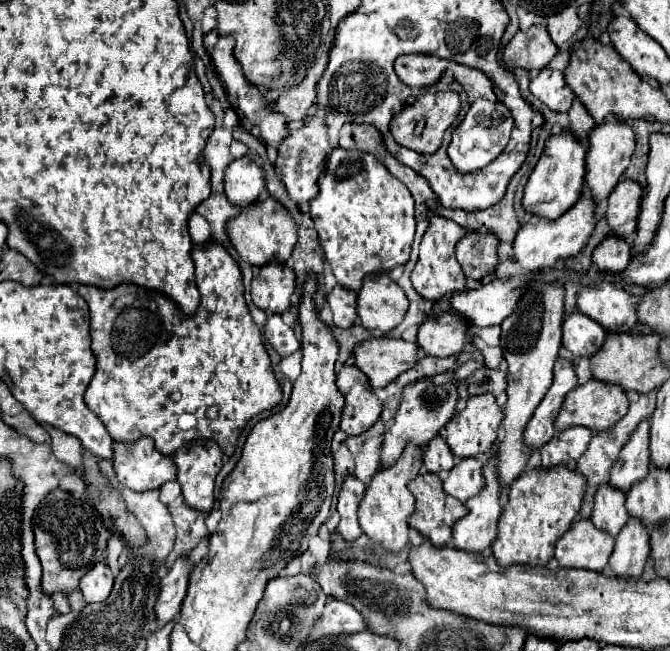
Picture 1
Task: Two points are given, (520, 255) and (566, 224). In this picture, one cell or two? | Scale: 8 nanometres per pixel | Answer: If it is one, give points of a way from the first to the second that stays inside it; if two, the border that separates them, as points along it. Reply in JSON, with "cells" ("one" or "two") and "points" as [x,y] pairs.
{"cells":"one","points":[[543,238]]}

